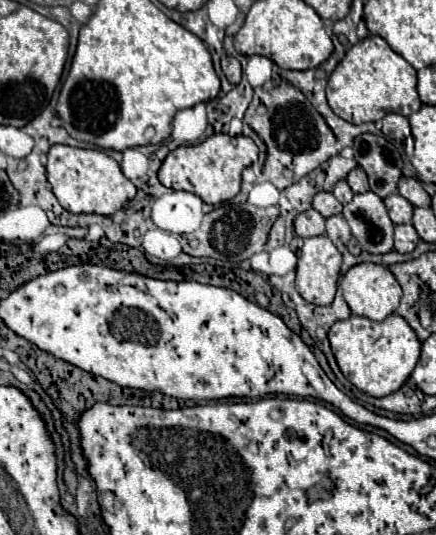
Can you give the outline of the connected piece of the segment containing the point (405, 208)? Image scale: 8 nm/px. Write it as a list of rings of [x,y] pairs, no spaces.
[[[393,193],[393,195],[385,197],[385,205],[387,205],[389,217],[393,223],[411,223],[413,205],[405,197],[401,197],[399,193]]]

